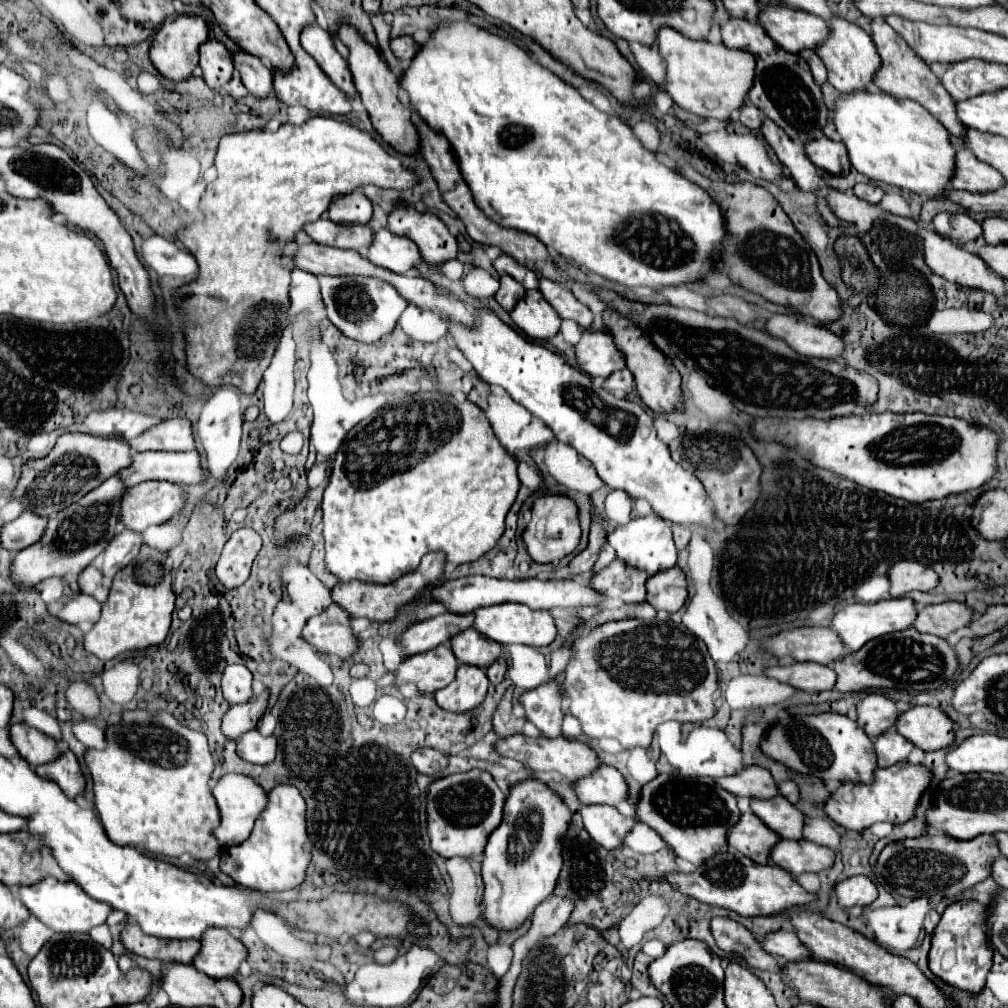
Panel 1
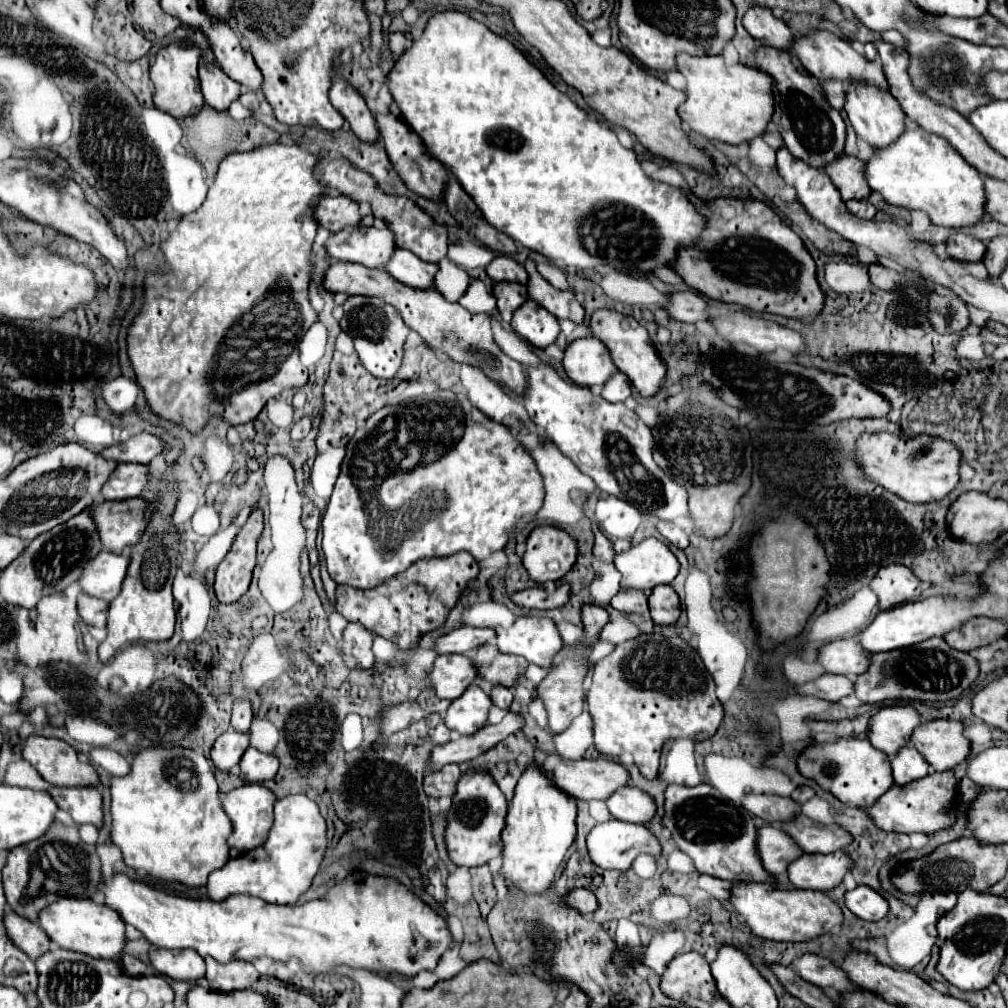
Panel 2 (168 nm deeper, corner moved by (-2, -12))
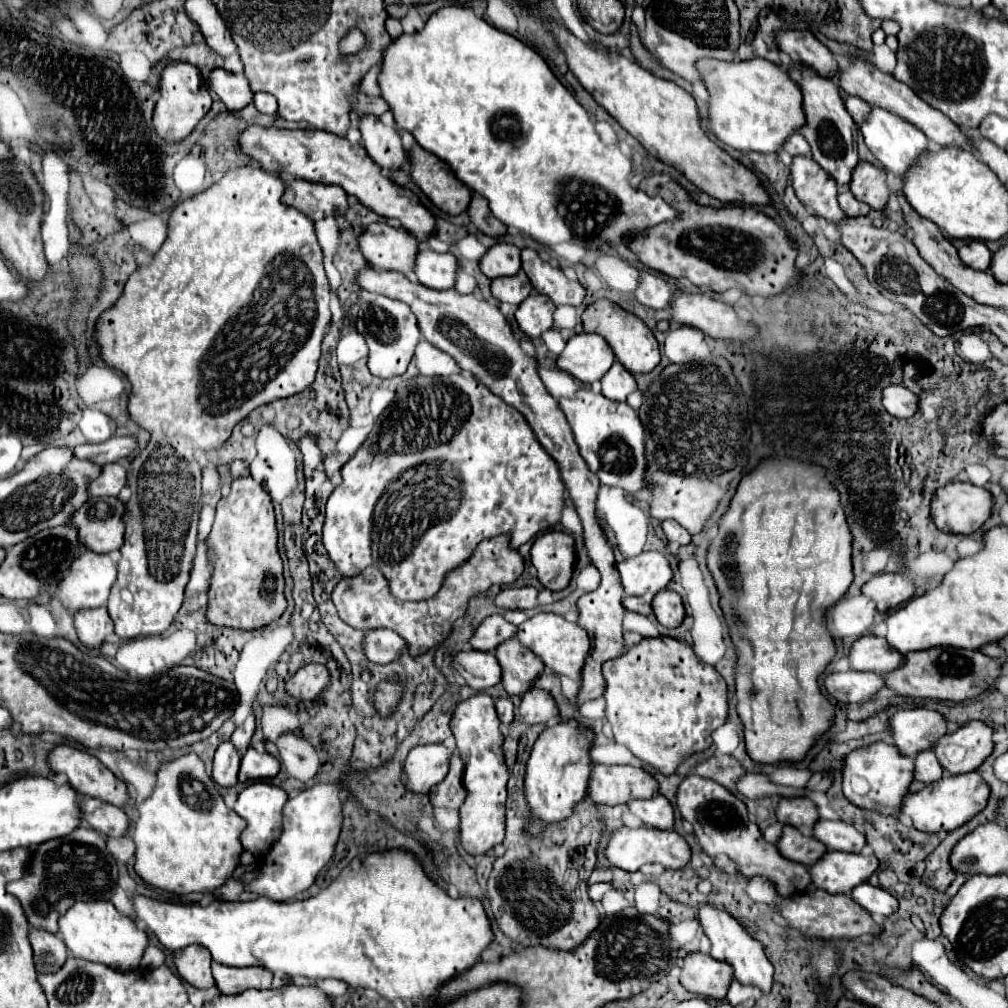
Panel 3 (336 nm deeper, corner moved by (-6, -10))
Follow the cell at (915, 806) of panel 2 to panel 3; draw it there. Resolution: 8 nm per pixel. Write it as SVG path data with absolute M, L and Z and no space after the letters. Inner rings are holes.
M964 773L964 775L944 775L940 781L926 785L918 793L910 793L904 799L902 815L910 817L914 821L914 827L920 831L930 833L942 833L942 831L954 831L968 823L974 815L978 815L990 797L988 783L976 773Z

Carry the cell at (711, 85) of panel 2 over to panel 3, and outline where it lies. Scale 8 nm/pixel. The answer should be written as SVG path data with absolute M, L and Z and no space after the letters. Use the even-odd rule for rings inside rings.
M756 57L750 61L730 63L718 59L700 59L698 71L710 91L710 129L720 141L738 151L778 153L786 139L806 123L798 83L790 79L786 69L766 59Z

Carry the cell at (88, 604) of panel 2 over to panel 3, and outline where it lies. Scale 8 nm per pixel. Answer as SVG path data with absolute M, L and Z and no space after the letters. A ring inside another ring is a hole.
M106 607L80 611L74 615L74 619L76 619L76 633L80 643L90 649L98 649L106 641L106 637L114 633L114 623Z

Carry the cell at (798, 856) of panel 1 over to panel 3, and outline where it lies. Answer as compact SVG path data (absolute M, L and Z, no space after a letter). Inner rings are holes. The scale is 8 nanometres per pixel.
M828 851L816 865L810 867L812 883L828 893L844 893L870 879L880 861L874 855Z

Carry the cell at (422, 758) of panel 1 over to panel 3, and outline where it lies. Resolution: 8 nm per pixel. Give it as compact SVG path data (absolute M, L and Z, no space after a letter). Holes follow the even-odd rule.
M458 753L450 757L450 771L440 781L430 789L430 803L432 807L444 807L444 809L460 809L460 805L466 799L466 789L462 785L462 759Z

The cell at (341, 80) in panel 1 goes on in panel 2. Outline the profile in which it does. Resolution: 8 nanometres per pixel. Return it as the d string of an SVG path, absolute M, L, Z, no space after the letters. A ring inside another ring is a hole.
M332 73L332 85L328 91L330 103L344 115L344 119L350 123L352 131L366 143L376 143L378 129L372 111L368 109L364 97L344 79L336 77Z

